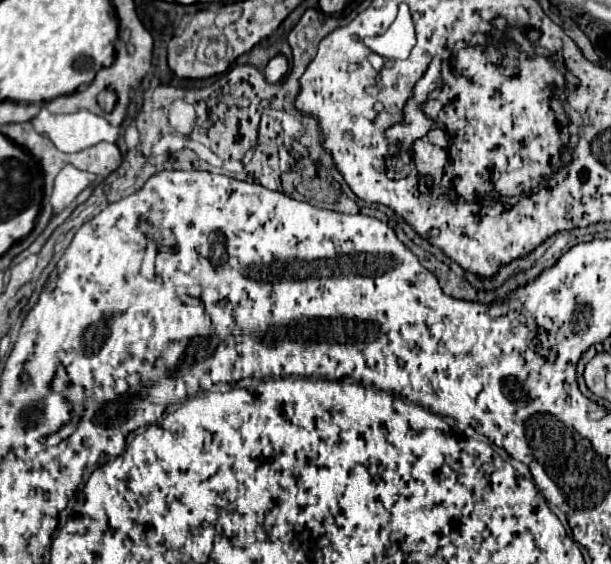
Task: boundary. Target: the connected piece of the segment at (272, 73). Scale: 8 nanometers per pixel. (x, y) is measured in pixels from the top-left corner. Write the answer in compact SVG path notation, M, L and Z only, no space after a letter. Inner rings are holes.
M275 56L275 58L267 64L267 68L265 68L263 74L265 74L265 80L267 80L269 84L277 84L277 82L281 82L281 80L285 78L287 70L289 70L287 60L285 60L283 56Z

